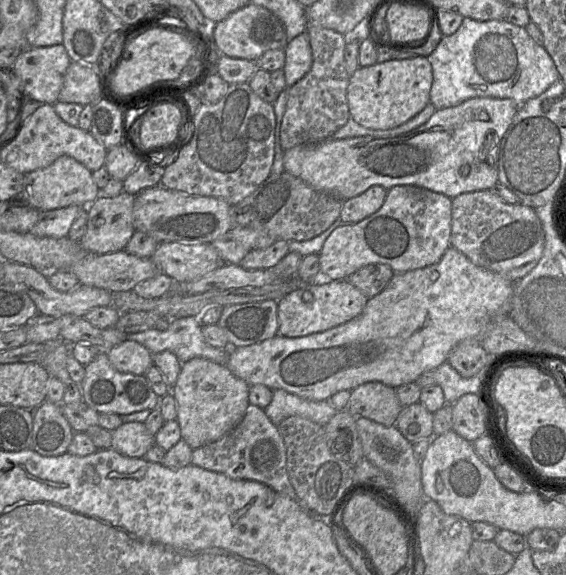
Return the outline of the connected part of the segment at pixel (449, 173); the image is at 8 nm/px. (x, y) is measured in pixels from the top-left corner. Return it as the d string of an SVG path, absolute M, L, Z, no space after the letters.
M470 98L455 106L436 109L424 124L397 137L330 138L317 144L293 147L283 153L284 169L315 190L333 195L341 201L356 197L374 185L386 190L397 185L414 185L451 199L462 193L489 190L498 182L501 139L518 108L519 105L509 98Z

